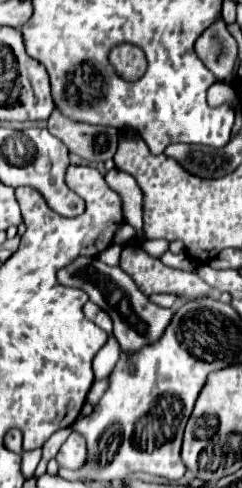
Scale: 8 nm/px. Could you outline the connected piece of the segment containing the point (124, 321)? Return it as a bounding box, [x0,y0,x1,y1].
[58,259,174,353]

